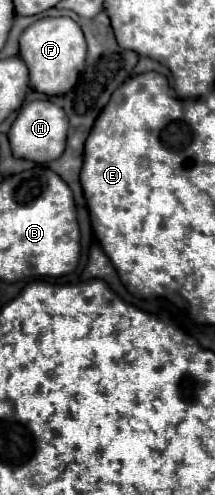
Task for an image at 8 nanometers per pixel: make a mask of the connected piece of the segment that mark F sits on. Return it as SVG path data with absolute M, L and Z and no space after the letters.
M44 17L32 23L20 37L20 57L30 69L30 85L50 97L68 93L82 69L86 59L86 39L76 21L70 17Z

